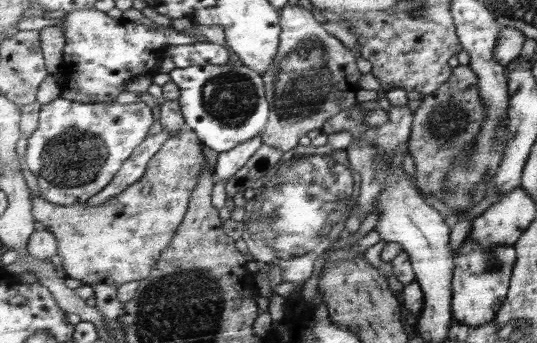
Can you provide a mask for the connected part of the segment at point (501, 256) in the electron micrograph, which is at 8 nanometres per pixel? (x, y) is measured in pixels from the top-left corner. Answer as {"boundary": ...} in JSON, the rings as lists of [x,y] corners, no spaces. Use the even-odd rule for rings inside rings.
{"boundary":[[[467,237],[462,247],[456,251],[455,273],[451,283],[454,291],[454,298],[451,300],[454,321],[476,327],[494,320],[510,291],[511,277],[517,263],[518,255],[513,245],[480,247]]]}

